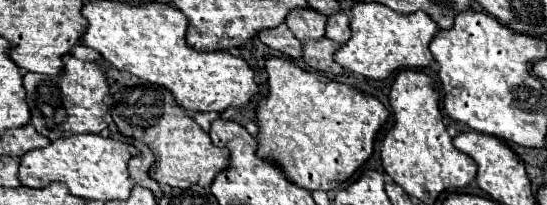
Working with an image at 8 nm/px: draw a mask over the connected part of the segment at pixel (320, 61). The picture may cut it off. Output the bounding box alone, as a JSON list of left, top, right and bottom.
[303,39,343,75]

